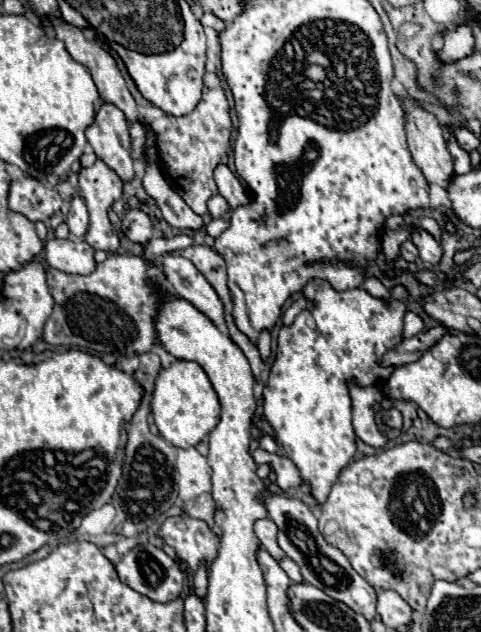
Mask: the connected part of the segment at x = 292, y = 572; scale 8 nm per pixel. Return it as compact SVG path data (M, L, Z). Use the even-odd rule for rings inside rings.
M284 557L284 559L280 561L280 566L286 571L287 575L293 582L299 584L304 581L300 568L288 557Z

